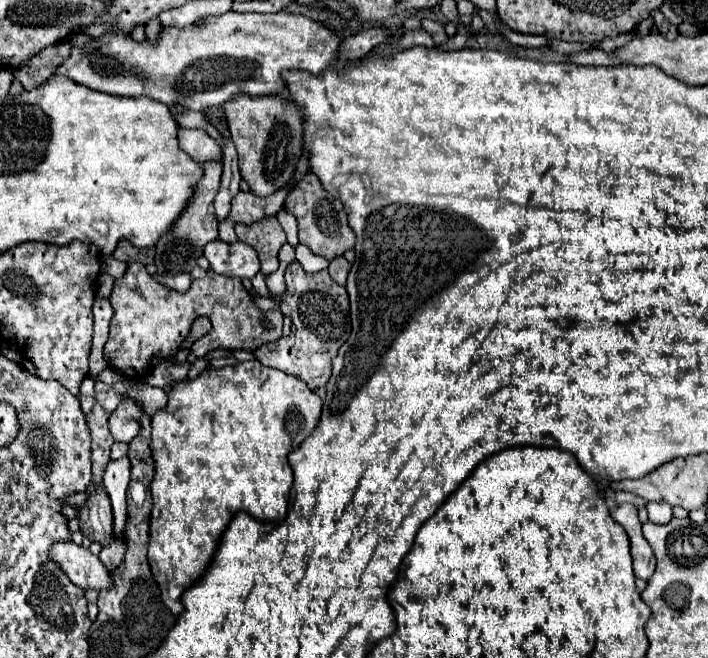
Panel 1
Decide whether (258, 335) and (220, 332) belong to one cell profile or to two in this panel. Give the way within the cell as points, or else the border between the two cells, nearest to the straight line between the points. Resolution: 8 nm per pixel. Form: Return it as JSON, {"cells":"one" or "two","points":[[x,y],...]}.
{"cells":"one","points":[[239,337]]}

